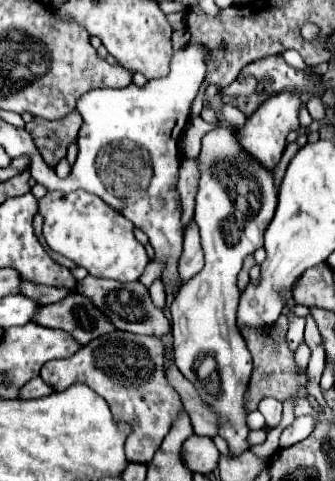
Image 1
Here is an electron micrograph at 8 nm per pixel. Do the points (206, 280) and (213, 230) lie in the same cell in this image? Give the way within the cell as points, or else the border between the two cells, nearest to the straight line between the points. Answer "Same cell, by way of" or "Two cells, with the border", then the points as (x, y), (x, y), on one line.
Same cell, by way of (224, 265)

